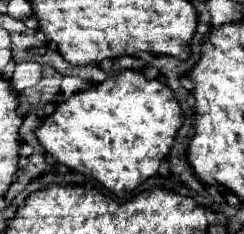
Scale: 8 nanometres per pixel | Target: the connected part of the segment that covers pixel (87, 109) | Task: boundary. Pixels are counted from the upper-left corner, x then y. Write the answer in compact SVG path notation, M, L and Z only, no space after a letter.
M122 71L118 77L90 87L72 95L68 101L60 103L54 115L46 117L38 127L36 135L42 147L62 165L100 181L116 197L132 193L146 179L154 177L160 169L162 159L168 157L176 133L184 123L184 113L174 97L174 91L158 79L146 79L140 71Z

